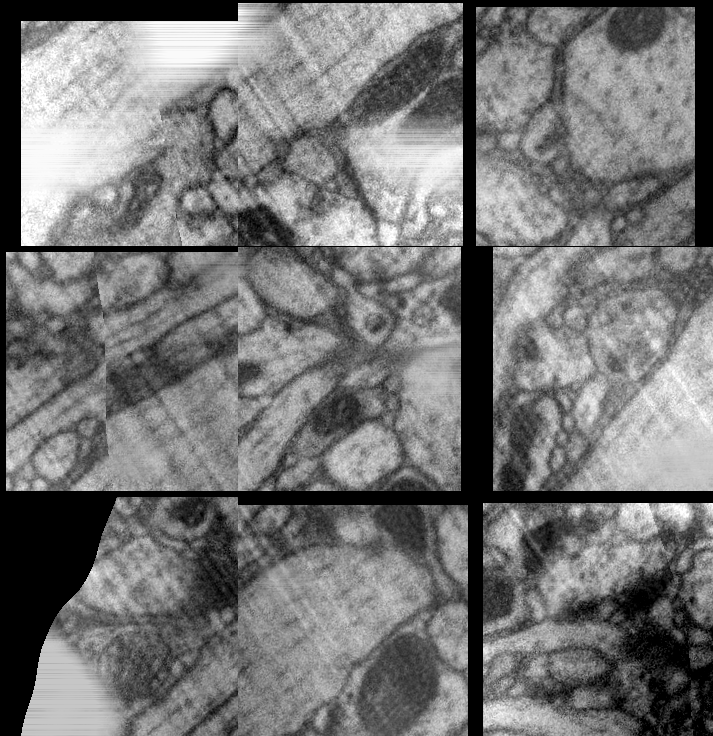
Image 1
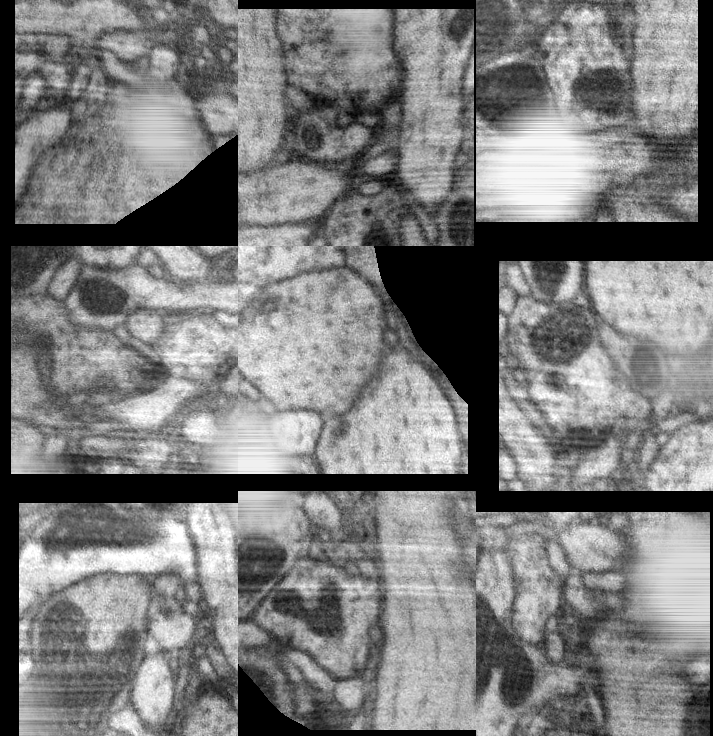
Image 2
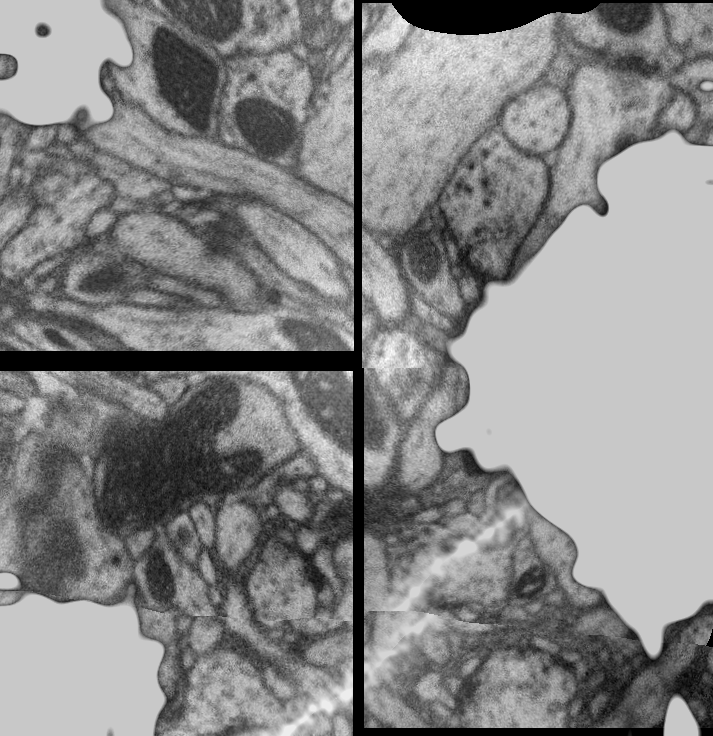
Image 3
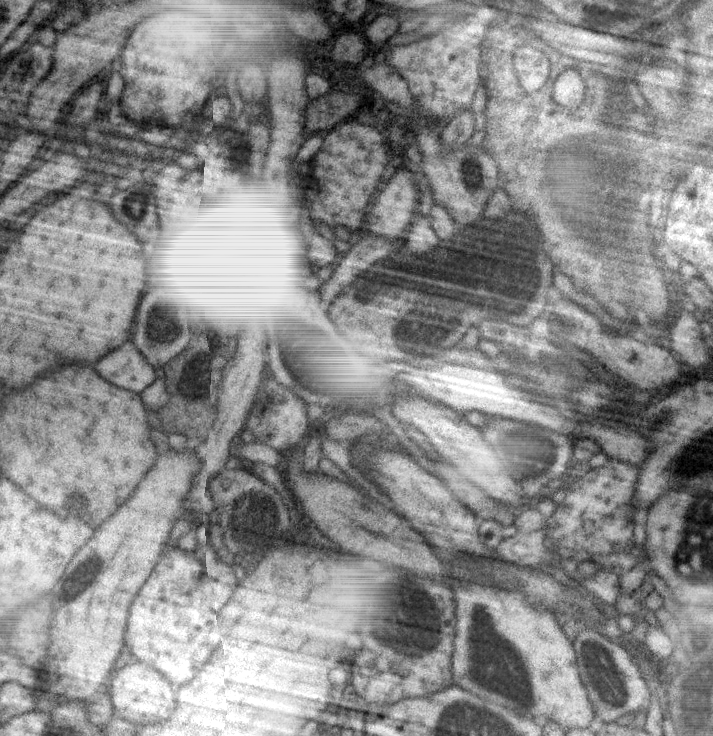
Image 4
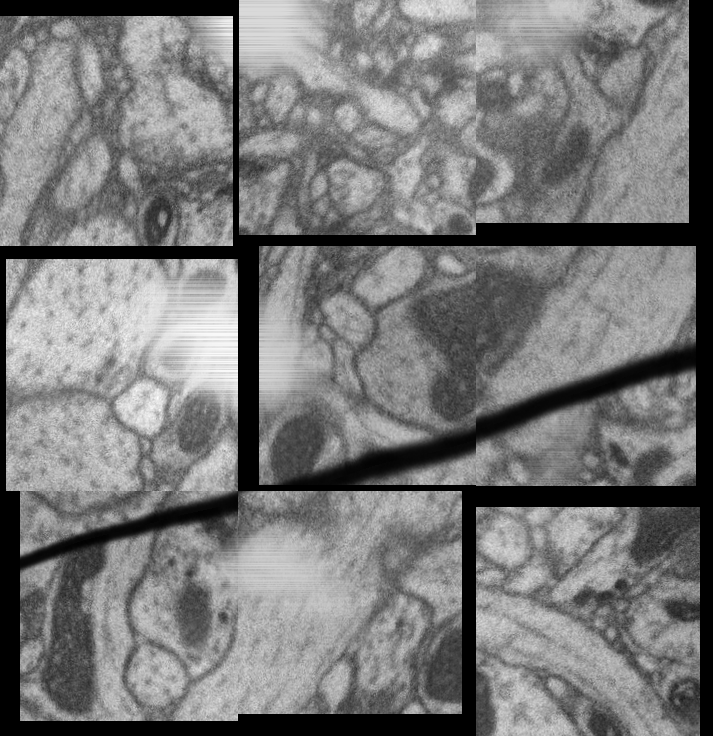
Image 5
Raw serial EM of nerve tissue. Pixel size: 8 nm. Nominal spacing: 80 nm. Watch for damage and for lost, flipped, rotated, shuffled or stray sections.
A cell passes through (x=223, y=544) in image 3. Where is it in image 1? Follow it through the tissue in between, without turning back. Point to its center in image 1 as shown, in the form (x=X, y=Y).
(x=641, y=517)

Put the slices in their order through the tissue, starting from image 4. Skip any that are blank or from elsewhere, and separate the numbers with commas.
4, 3, 2, 5, 1

